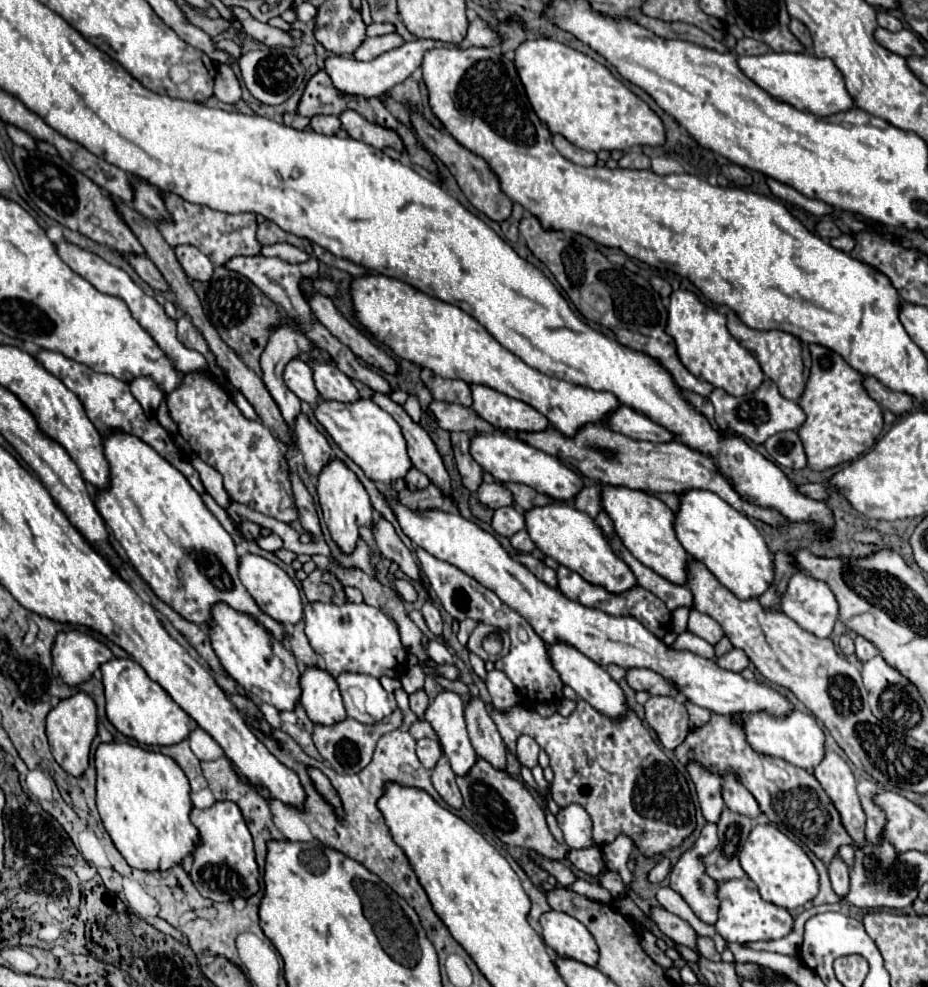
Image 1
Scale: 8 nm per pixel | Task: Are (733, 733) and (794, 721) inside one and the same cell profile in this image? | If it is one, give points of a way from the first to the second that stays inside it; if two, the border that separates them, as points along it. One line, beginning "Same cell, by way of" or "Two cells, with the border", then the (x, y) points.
Two cells, with the border (743, 724), (746, 741), (757, 754), (762, 754), (762, 757), (780, 758), (789, 764), (793, 764), (793, 766), (798, 766), (811, 772)

